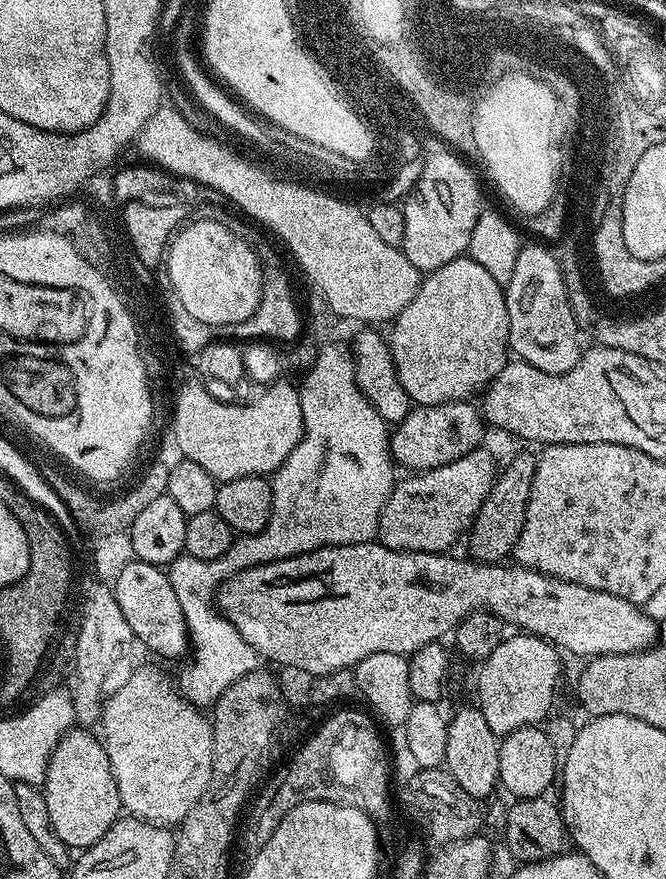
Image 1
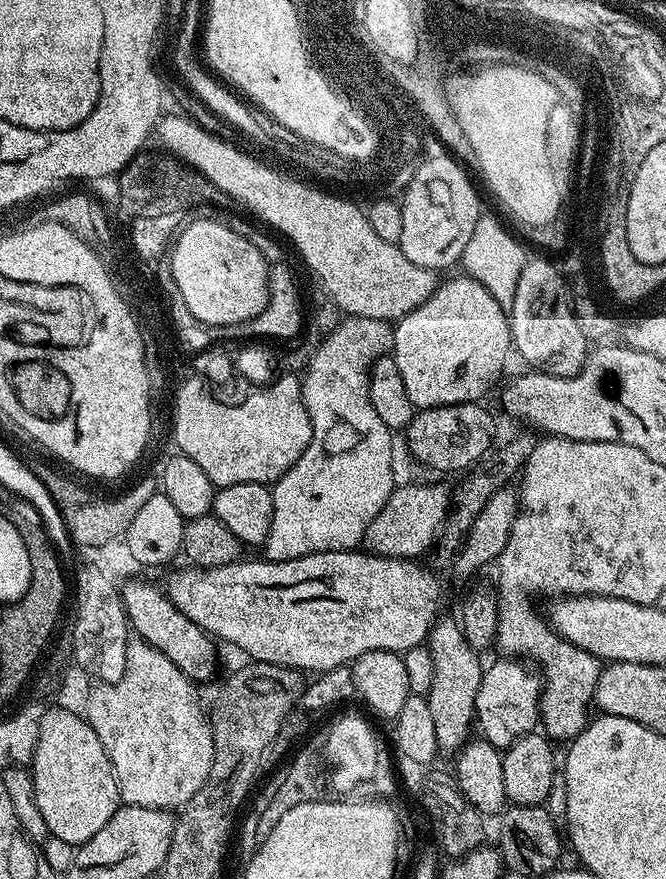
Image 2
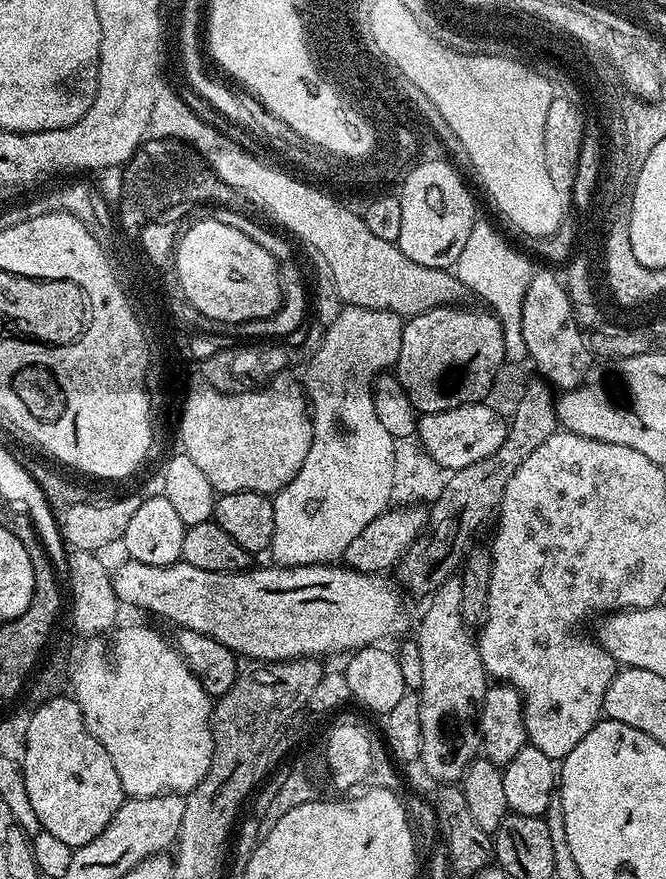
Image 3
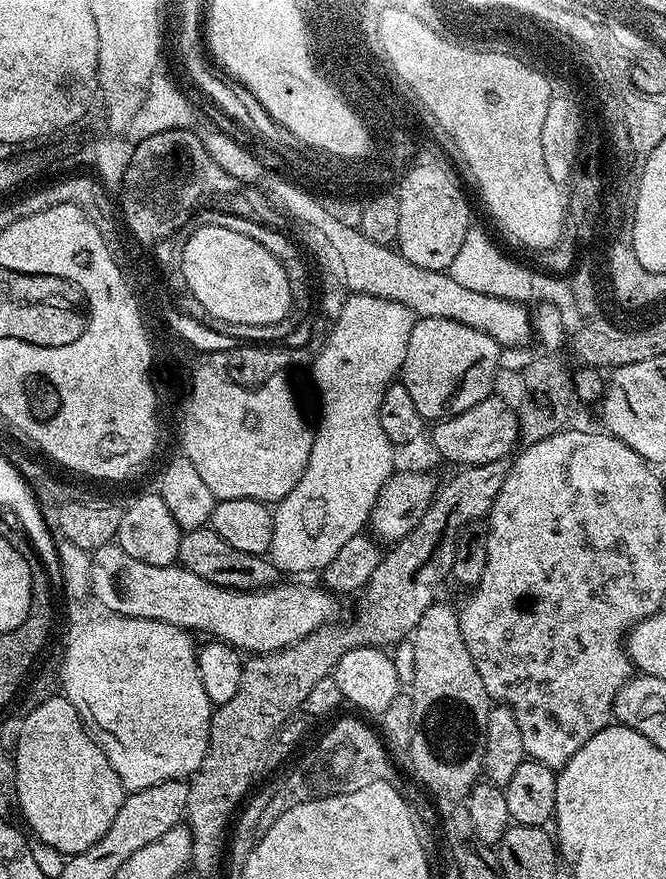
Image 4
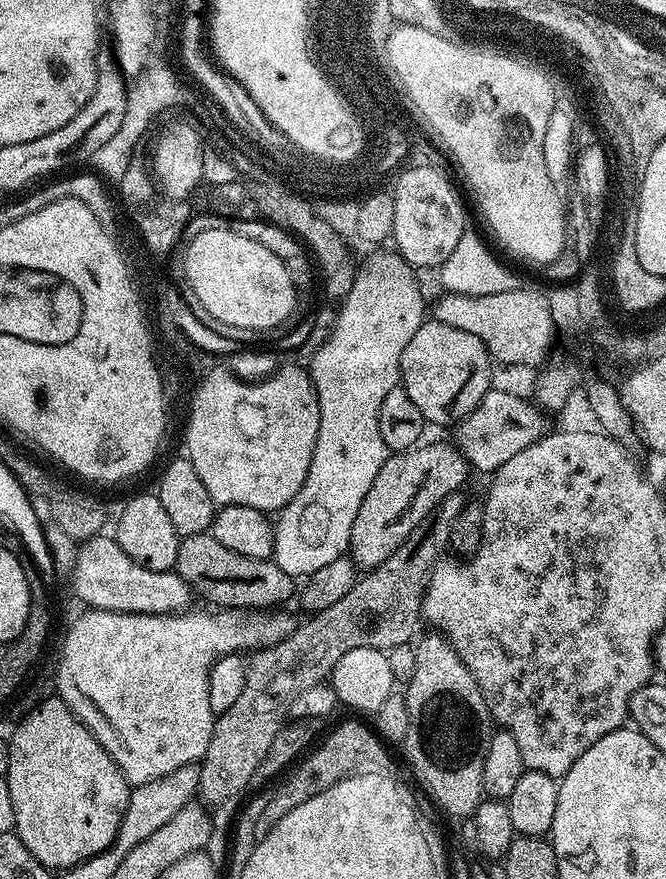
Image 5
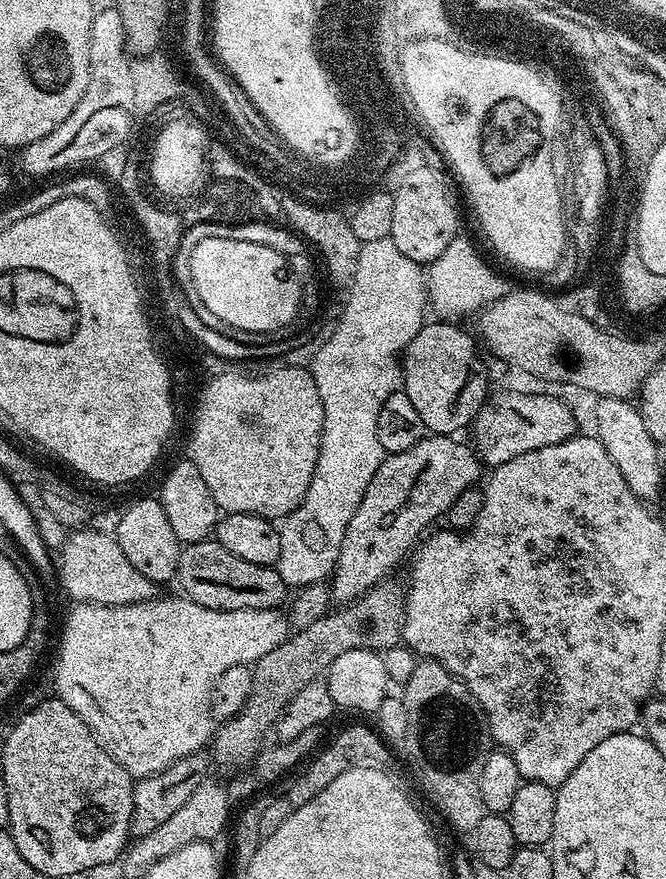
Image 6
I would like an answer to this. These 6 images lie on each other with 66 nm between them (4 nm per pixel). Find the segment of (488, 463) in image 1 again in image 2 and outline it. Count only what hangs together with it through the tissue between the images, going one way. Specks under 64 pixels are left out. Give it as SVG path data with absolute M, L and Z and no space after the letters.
M404 484L393 487L382 510L366 526L363 551L373 556L389 556L399 560L416 560L439 541L448 521L452 492L444 484Z

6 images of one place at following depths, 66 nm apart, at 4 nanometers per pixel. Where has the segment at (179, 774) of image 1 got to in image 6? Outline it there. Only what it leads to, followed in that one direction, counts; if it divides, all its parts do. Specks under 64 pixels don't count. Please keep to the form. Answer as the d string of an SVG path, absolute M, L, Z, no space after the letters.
M183 595L164 596L134 602L126 606L102 606L101 604L85 604L80 611L72 616L68 625L67 636L64 637L63 661L60 664L60 691L68 700L70 710L86 722L86 726L92 729L96 739L103 744L106 751L116 759L119 764L132 775L133 778L153 776L162 770L166 770L174 762L186 758L190 754L201 751L211 741L214 735L214 721L210 710L210 694L214 690L214 682L230 670L230 666L239 664L251 665L253 662L270 654L282 642L286 642L290 635L290 625L287 615L280 608L267 608L266 610L210 610L206 606L198 606L198 602L189 600Z

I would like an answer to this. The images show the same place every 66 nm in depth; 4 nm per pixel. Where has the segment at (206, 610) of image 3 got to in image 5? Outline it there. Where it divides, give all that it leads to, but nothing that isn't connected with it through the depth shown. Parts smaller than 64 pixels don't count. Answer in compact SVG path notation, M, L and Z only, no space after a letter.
M101 534L83 541L76 549L76 565L70 573L72 588L82 603L98 612L166 614L183 612L194 600L192 587L176 572L146 570L118 546L111 535Z

